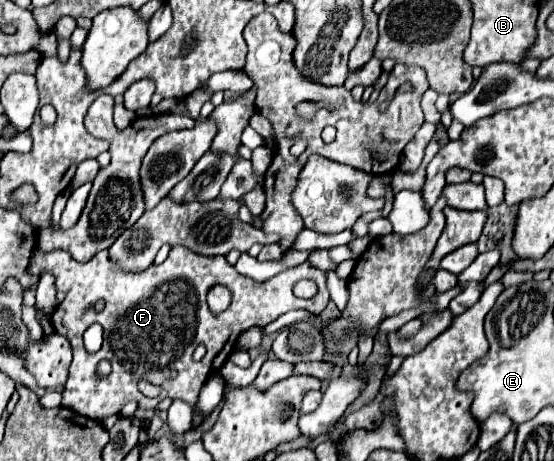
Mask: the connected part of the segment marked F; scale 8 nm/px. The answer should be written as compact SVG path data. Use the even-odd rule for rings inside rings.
M174 246L160 266L152 264L142 272L126 272L118 268L108 250L98 252L98 256L94 256L88 264L76 262L69 252L63 250L36 250L32 254L30 272L52 272L56 288L66 292L66 300L60 302L50 316L54 330L70 340L74 352L70 376L62 394L62 406L96 422L120 412L120 408L130 400L136 400L138 406L146 410L156 410L156 404L164 398L180 398L190 406L196 404L200 388L212 372L220 370L244 330L252 326L266 326L288 310L308 310L312 316L318 316L330 300L326 274L310 262L288 268L266 282L256 282L238 274L226 258L206 258L194 254L186 246ZM302 278L314 280L318 286L316 296L310 300L302 300L292 294L294 282ZM214 284L228 286L234 300L232 310L224 310L216 316L210 314L206 304L206 292ZM98 300L104 300L102 312L94 310ZM94 322L104 328L104 342L96 354L88 354L82 334ZM200 342L204 342L208 352L200 362L194 362L192 352ZM100 360L110 360L112 372L108 376L98 376ZM170 370L176 370L174 378L168 378ZM138 380L148 380L150 384L160 386L160 396L146 398L140 394Z

